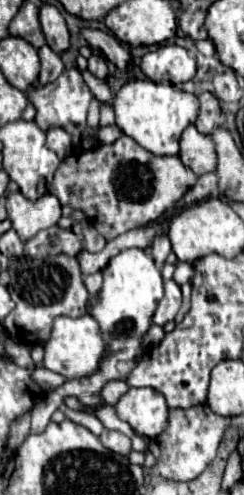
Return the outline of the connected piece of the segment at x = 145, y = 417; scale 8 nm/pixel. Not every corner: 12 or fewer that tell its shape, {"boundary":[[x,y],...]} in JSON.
{"boundary":[[130,387],[116,415],[138,435],[158,437],[168,423],[160,391]]}

